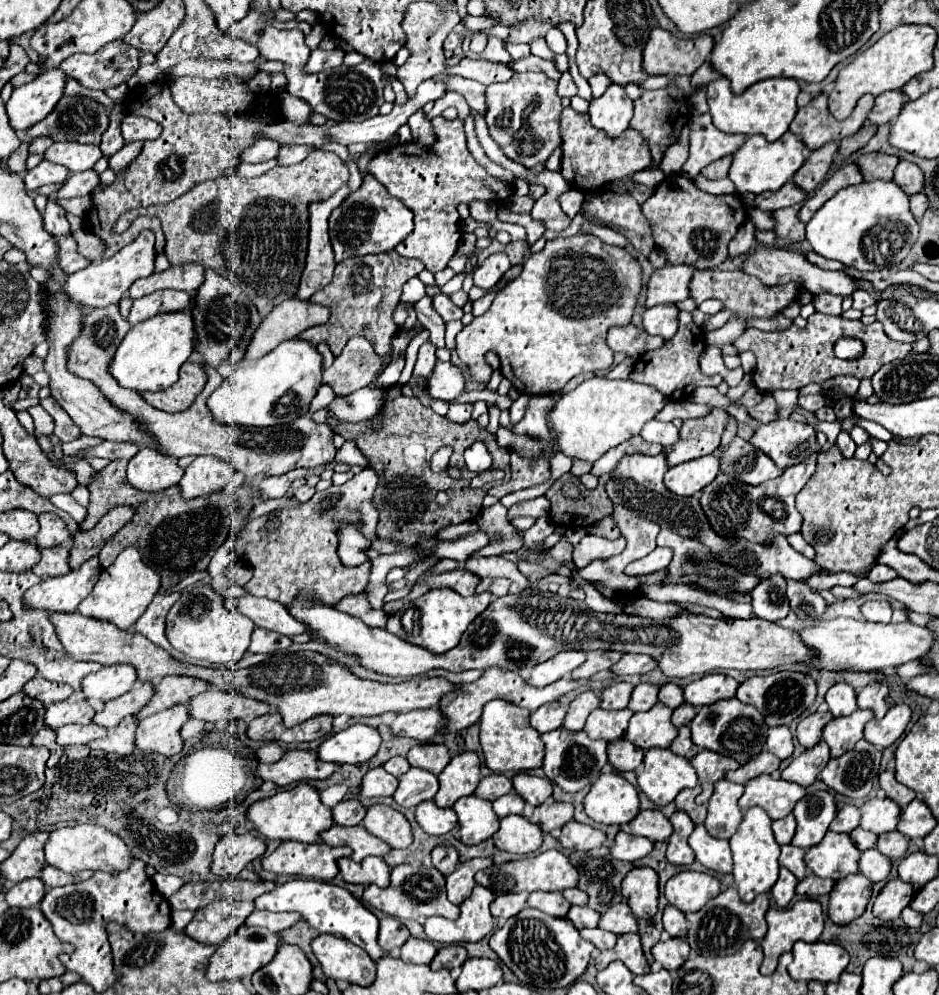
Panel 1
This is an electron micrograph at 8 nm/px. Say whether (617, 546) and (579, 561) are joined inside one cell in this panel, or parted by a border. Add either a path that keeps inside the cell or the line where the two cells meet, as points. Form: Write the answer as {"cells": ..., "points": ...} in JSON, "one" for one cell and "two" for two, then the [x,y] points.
{"cells":"one","points":[[598,547]]}

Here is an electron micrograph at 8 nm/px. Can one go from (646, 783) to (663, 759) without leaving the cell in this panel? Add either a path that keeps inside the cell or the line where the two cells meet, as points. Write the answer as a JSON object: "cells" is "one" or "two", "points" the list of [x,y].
{"cells":"one","points":[[654,772]]}

